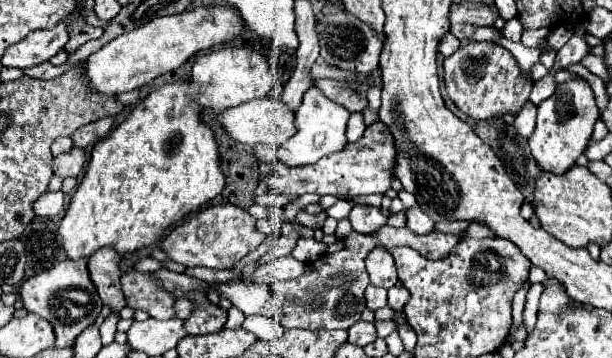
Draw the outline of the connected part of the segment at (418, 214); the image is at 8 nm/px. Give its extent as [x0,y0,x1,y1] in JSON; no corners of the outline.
[406,205,434,233]

